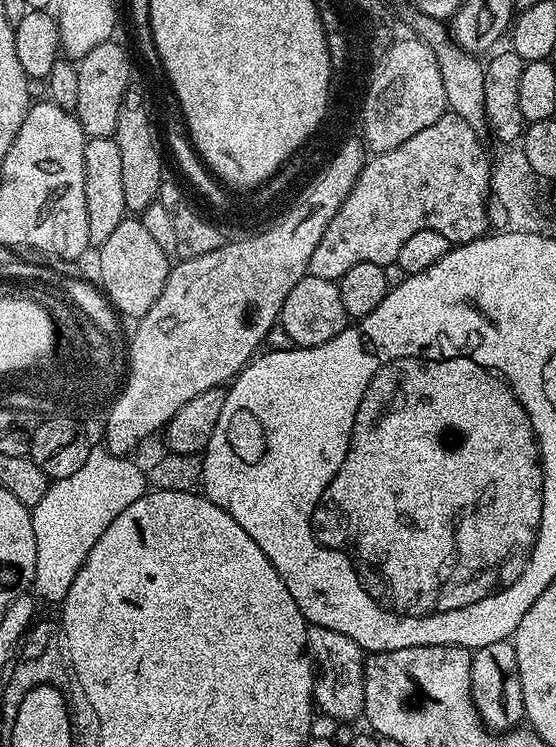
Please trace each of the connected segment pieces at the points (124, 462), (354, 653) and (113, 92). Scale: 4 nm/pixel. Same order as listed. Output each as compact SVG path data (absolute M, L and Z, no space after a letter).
M103 446L93 447L86 458L86 463L70 478L53 480L48 485L46 494L38 506L31 508L32 525L34 526L34 542L36 543L36 582L34 592L41 601L49 600L50 603L59 605L66 598L70 590L70 582L78 574L80 567L86 562L94 542L102 538L106 526L130 506L130 502L138 502L146 494L146 472L142 467L132 461L128 456L115 456L110 454Z
M311 625L308 629L308 651L318 669L314 680L314 704L332 719L332 722L356 722L364 715L364 662L366 653L346 634L326 630L326 626Z
M115 39L102 42L78 60L78 102L74 114L88 138L115 137L118 110L122 110L122 98L133 83L132 60L127 50L116 43Z

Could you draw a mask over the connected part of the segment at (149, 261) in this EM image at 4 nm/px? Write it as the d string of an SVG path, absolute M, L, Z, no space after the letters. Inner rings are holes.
M125 218L118 222L114 234L99 245L100 280L104 295L121 317L129 316L132 322L139 322L158 302L158 294L166 286L166 278L170 271L169 253L158 246L158 242L146 230L139 218Z

